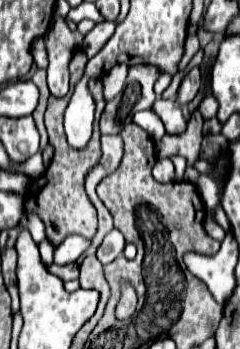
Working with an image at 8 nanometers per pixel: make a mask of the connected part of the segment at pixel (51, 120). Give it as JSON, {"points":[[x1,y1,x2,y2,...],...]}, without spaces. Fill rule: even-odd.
{"points":[[79,49,73,55,70,64,70,90,63,98,56,98,52,95,48,99,47,108,44,114,44,123,48,133,49,145,53,147,53,161,47,167,47,171,35,179,25,195,25,209,35,211,43,223,45,223,45,233,47,239,57,247,67,235,83,235,86,239,91,239,97,229,97,211,93,203,89,201,85,189,83,189,83,177,87,175,87,171,97,163,97,159,101,157,101,149,99,149,99,131,97,131,97,121,95,121,95,129,93,129,93,137,89,141,89,145,85,149,72,149,67,143,65,135,63,119,65,109,70,101,76,82,78,82,84,73,87,57,83,53,83,49]]}

